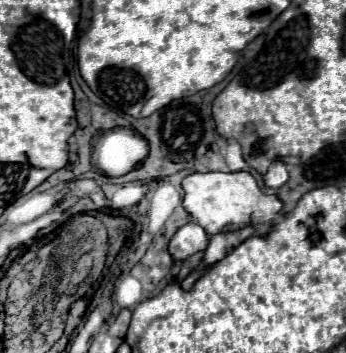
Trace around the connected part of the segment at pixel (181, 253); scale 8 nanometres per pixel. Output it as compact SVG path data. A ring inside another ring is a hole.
M191 221L191 223L183 225L175 233L175 237L169 243L169 253L171 253L171 257L175 261L187 261L195 253L205 251L207 249L207 243L209 243L209 237L203 231L203 227Z

